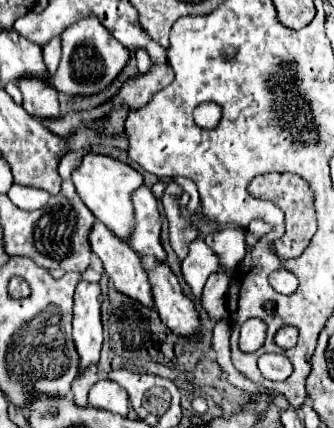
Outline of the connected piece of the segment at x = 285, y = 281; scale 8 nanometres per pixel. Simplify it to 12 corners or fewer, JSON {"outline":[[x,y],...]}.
{"outline":[[284,268],[272,272],[270,284],[290,296],[298,288],[296,276]]}

